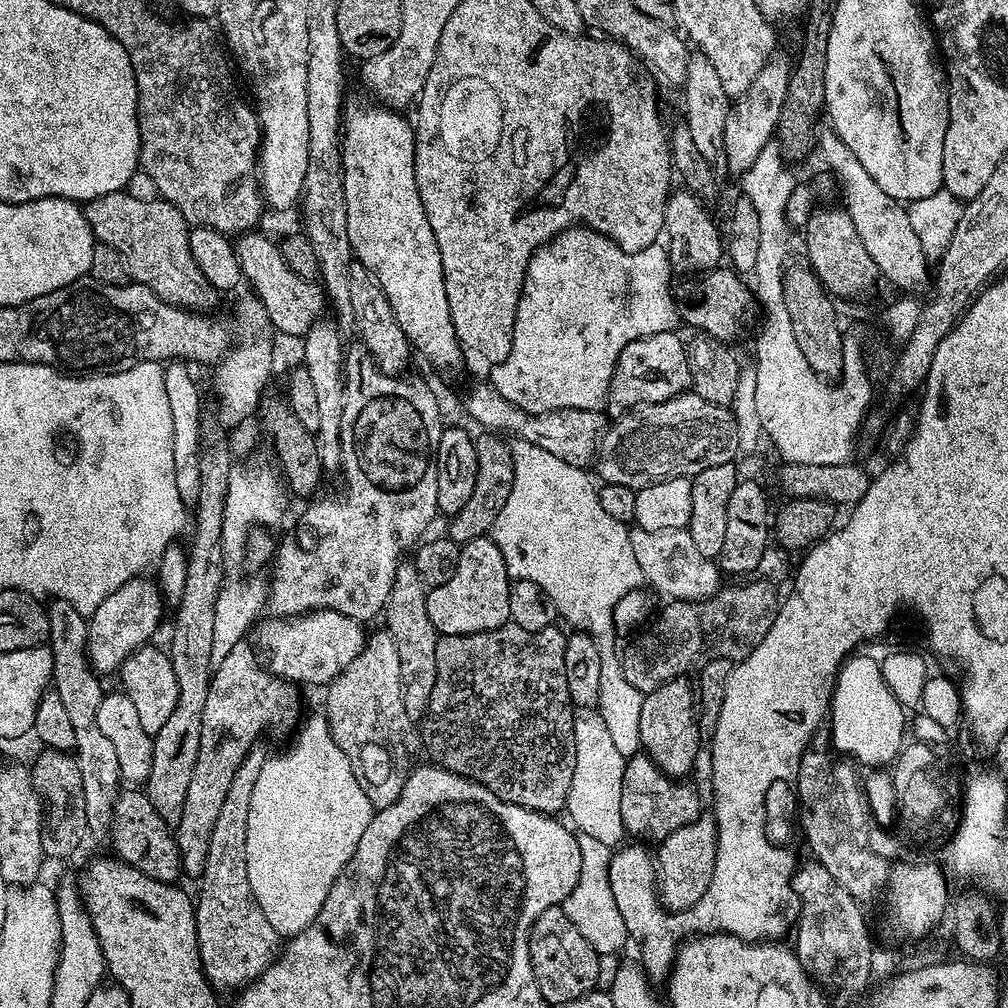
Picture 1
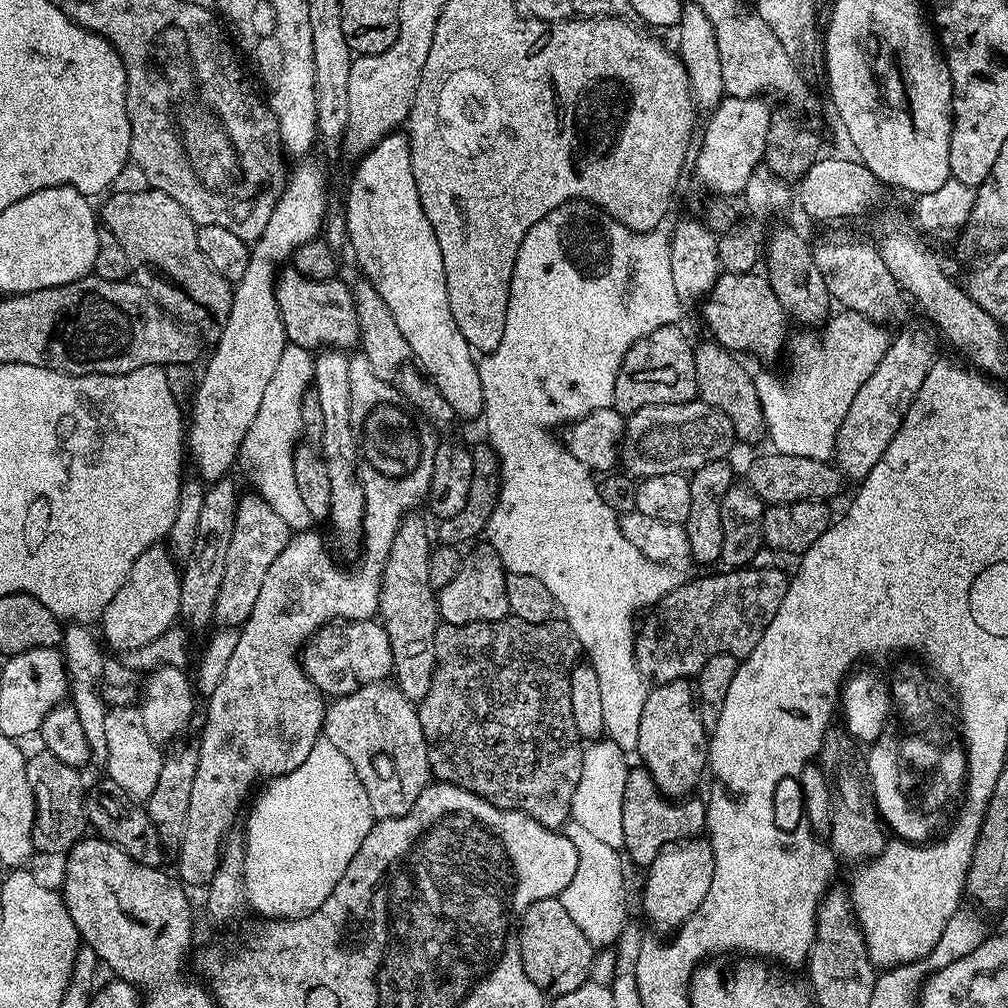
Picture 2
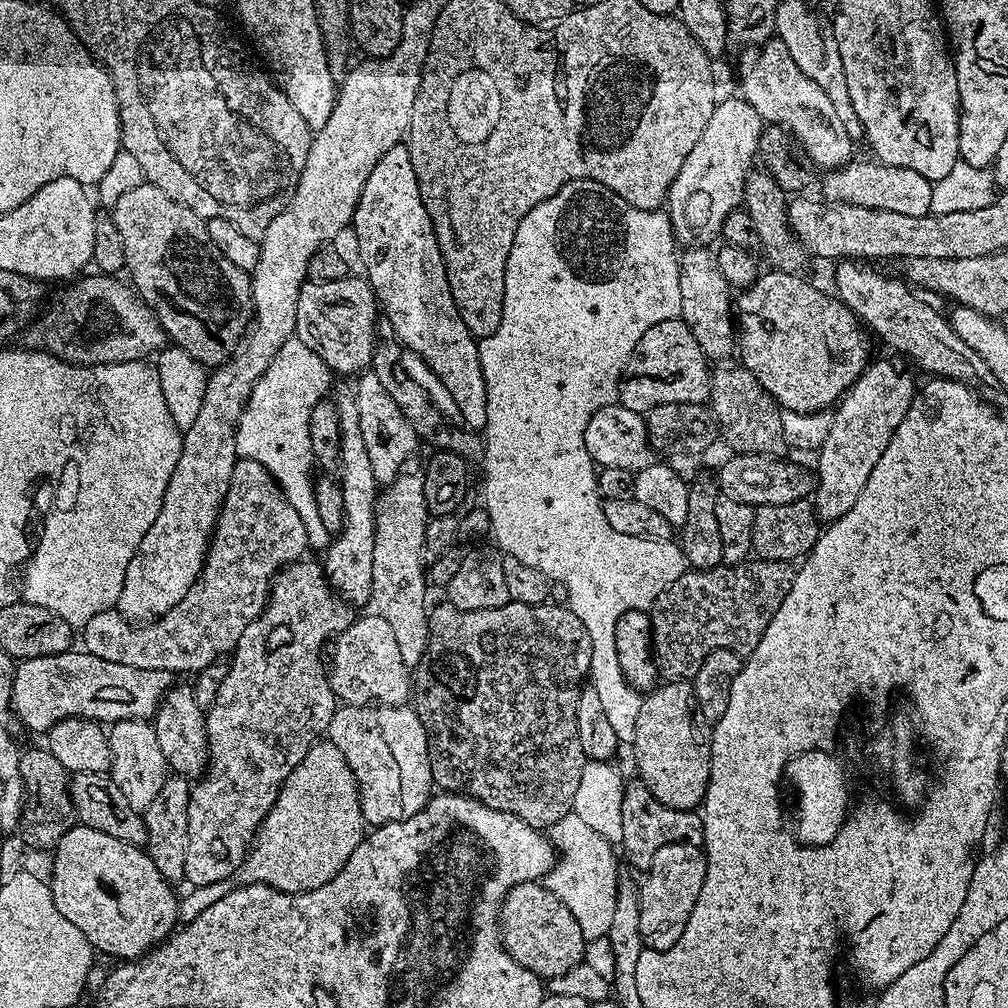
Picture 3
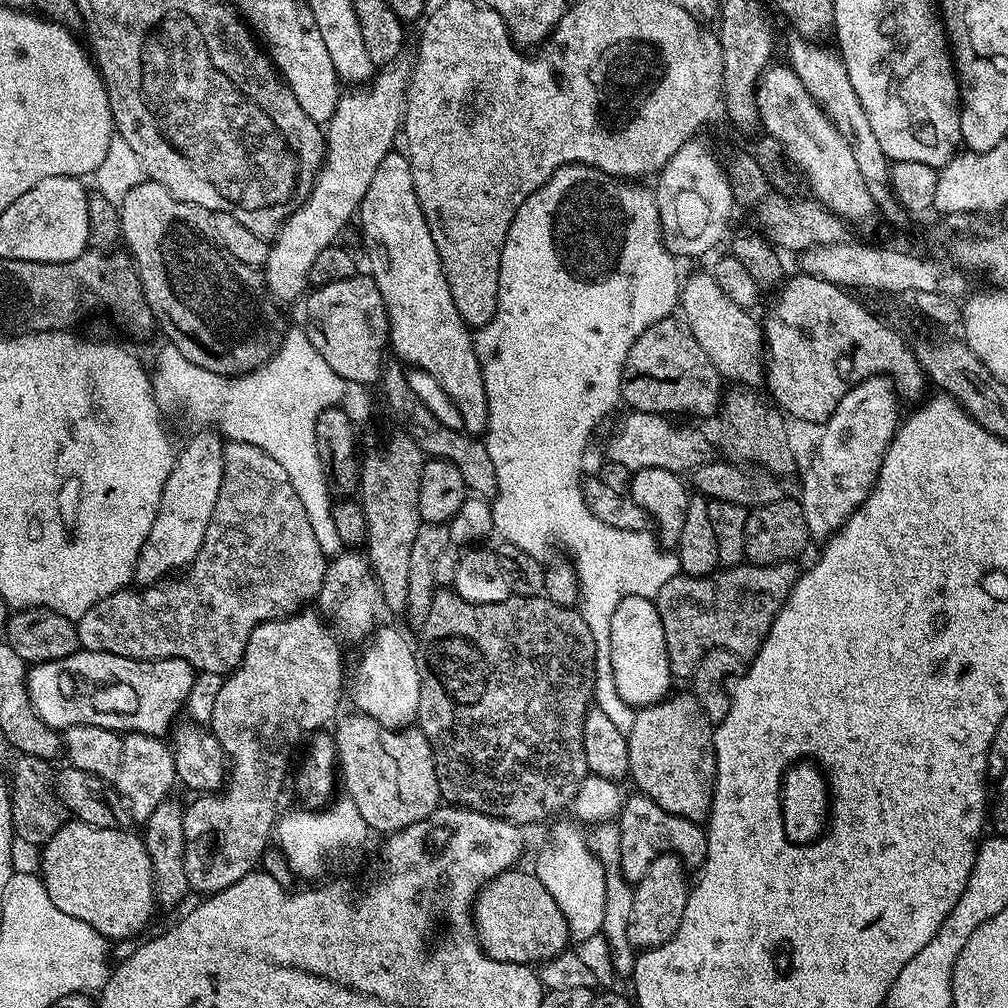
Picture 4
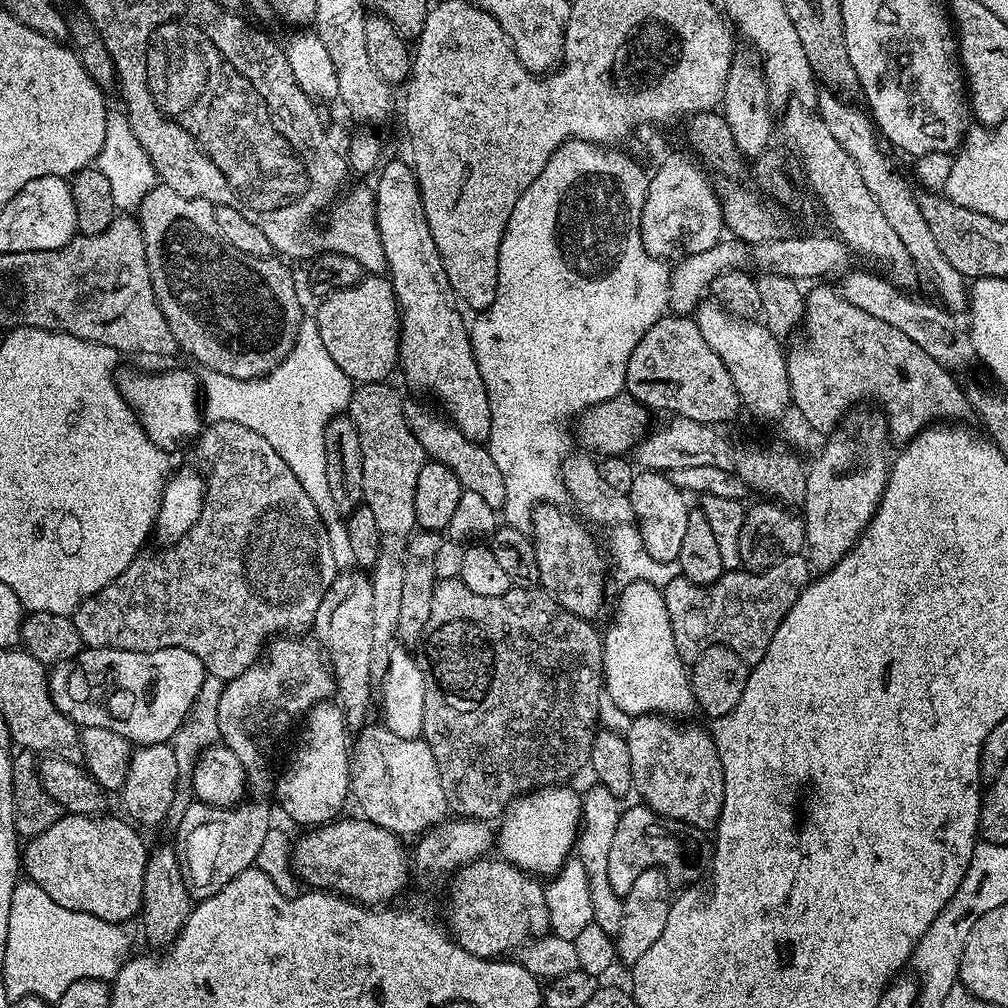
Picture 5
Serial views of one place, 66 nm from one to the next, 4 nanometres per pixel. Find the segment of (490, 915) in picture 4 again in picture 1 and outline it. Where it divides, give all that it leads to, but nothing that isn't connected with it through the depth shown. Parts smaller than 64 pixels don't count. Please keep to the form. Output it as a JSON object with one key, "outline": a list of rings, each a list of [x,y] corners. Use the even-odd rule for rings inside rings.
{"outline":[[[563,907],[547,908],[538,914],[532,923],[532,933],[528,938],[530,962],[538,990],[549,1006],[559,1006],[582,994],[593,991],[599,982],[600,953],[582,938],[581,932],[574,927],[574,922],[566,918]]]}

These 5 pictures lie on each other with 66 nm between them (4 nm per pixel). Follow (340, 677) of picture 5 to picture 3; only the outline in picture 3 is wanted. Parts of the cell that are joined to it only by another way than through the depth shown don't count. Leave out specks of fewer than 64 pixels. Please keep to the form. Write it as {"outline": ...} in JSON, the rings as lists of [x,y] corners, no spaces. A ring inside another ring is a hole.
{"outline":[[[351,387],[335,389],[334,403],[338,410],[338,422],[340,423],[340,467],[338,469],[338,483],[342,490],[342,502],[344,503],[344,528],[331,541],[323,553],[322,567],[328,578],[332,591],[340,599],[353,606],[368,604],[372,599],[372,571],[374,570],[374,526],[376,525],[376,497],[378,485],[374,478],[374,470],[370,466],[370,454],[366,454],[366,438],[362,438],[362,426],[358,418],[358,406]]]}

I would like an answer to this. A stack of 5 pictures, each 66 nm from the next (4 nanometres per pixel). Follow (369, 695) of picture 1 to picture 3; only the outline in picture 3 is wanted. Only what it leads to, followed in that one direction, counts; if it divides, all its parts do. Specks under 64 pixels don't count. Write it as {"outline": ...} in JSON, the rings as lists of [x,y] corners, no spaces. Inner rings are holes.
{"outline":[[[344,704],[337,707],[326,733],[346,758],[360,787],[360,809],[369,825],[409,820],[424,809],[434,792],[428,731],[412,706]]]}

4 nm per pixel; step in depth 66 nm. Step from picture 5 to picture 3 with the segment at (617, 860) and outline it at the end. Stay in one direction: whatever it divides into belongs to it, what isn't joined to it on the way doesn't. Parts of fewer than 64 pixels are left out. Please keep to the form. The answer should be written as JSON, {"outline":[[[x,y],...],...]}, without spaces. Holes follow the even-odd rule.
{"outline":[[[632,778],[631,781],[629,779],[625,783],[624,797],[622,798],[622,838],[620,844],[624,848],[625,857],[623,856],[623,859],[633,869],[647,870],[650,862],[654,862],[654,854],[658,854],[658,850],[662,850],[662,846],[667,844],[689,844],[695,848],[703,848],[705,823],[705,817],[699,811],[674,810],[670,806],[658,802],[658,798],[654,798],[654,794],[650,794],[650,790],[641,780]]]}

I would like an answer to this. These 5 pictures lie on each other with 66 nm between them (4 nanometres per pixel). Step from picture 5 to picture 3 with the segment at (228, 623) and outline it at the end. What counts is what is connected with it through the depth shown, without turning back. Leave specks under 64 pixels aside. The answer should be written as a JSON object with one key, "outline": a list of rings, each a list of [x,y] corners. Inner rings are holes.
{"outline":[[[237,459],[204,569],[186,598],[159,620],[141,624],[127,620],[118,610],[96,614],[83,626],[83,651],[106,662],[138,666],[138,670],[199,674],[236,649],[242,630],[263,614],[277,574],[309,548],[302,518],[271,473],[256,461]]]}

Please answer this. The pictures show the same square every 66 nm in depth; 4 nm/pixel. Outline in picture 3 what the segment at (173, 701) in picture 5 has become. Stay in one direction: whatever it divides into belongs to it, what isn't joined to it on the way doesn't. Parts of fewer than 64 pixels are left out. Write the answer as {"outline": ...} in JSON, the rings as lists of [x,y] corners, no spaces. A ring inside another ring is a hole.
{"outline":[[[69,650],[17,663],[12,676],[12,711],[25,729],[40,734],[71,716],[85,716],[104,726],[119,720],[151,721],[173,684],[173,673],[166,670],[138,670],[138,666],[106,662],[83,650]]]}

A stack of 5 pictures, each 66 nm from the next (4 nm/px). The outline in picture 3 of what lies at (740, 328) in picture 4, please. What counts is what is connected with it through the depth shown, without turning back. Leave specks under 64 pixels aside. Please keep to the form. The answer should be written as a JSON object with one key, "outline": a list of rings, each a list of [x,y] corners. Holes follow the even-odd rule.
{"outline":[[[689,247],[679,253],[679,258],[678,287],[682,293],[679,319],[694,334],[694,342],[702,346],[709,361],[727,361],[731,357],[728,355],[734,352],[734,296],[730,285],[722,278],[716,257],[707,247]]]}

